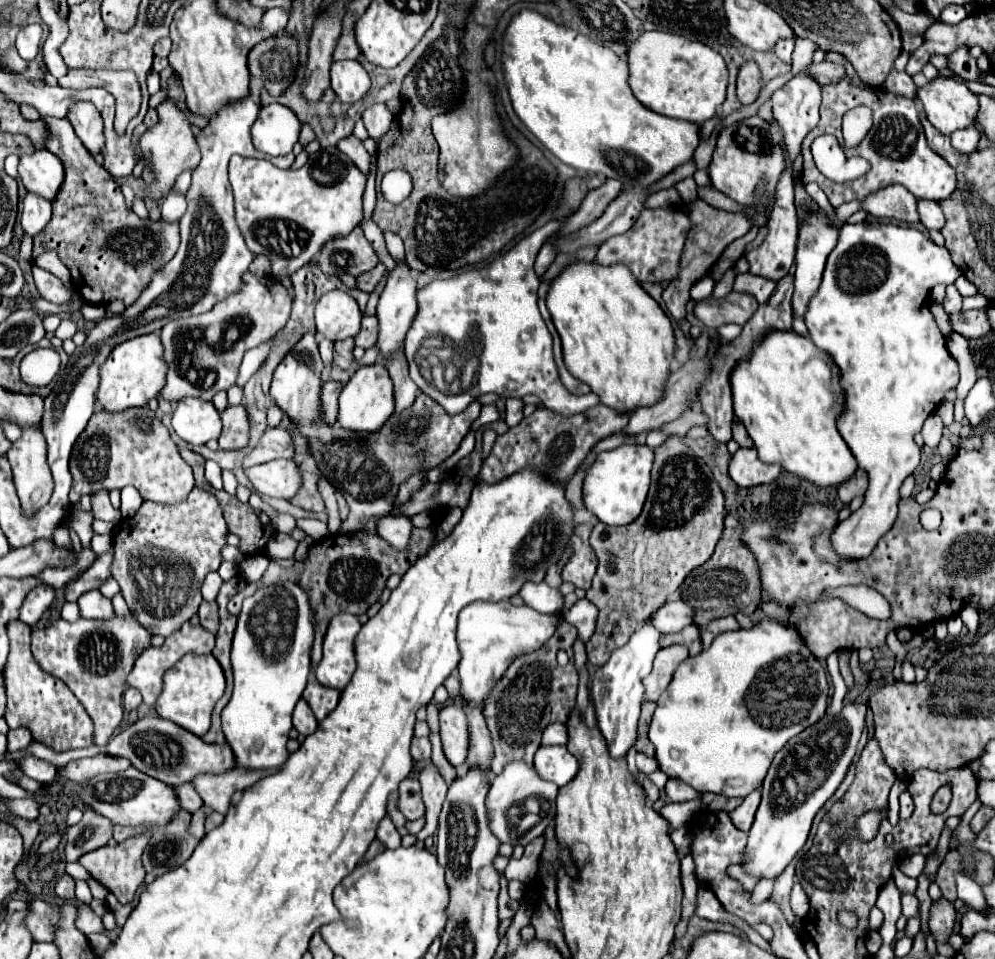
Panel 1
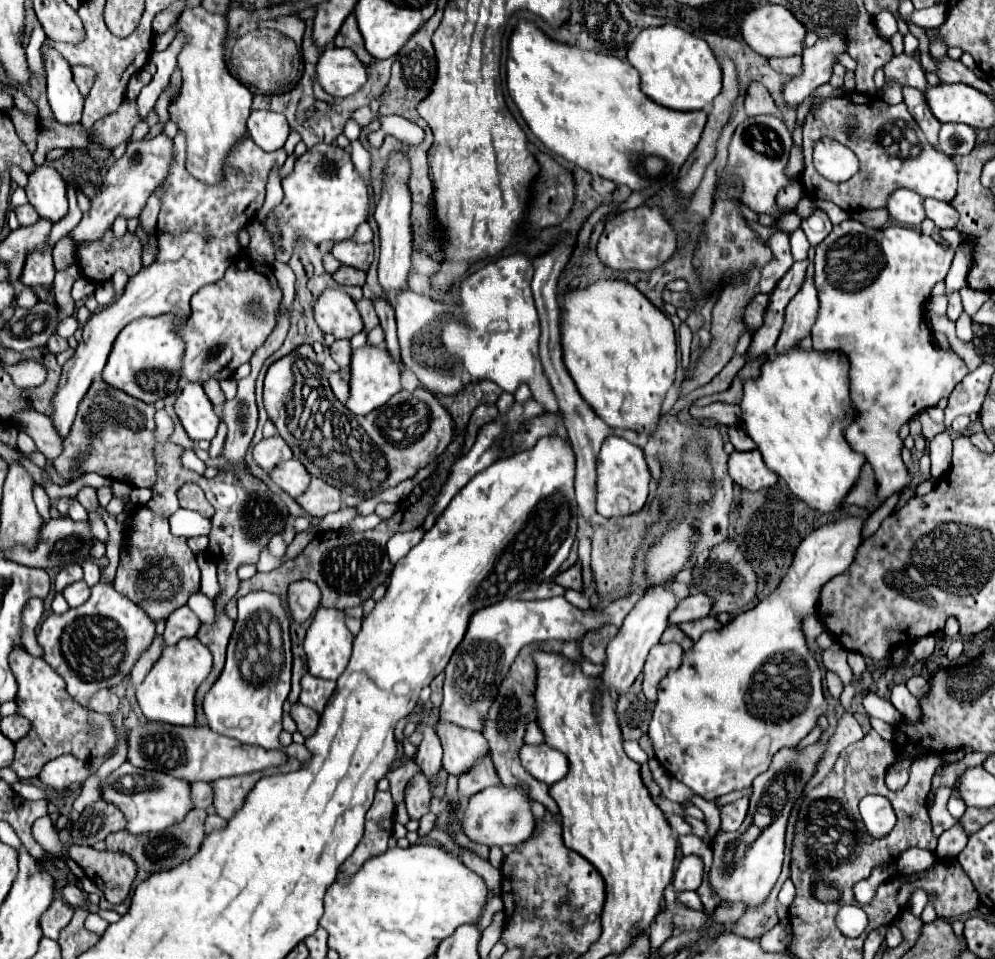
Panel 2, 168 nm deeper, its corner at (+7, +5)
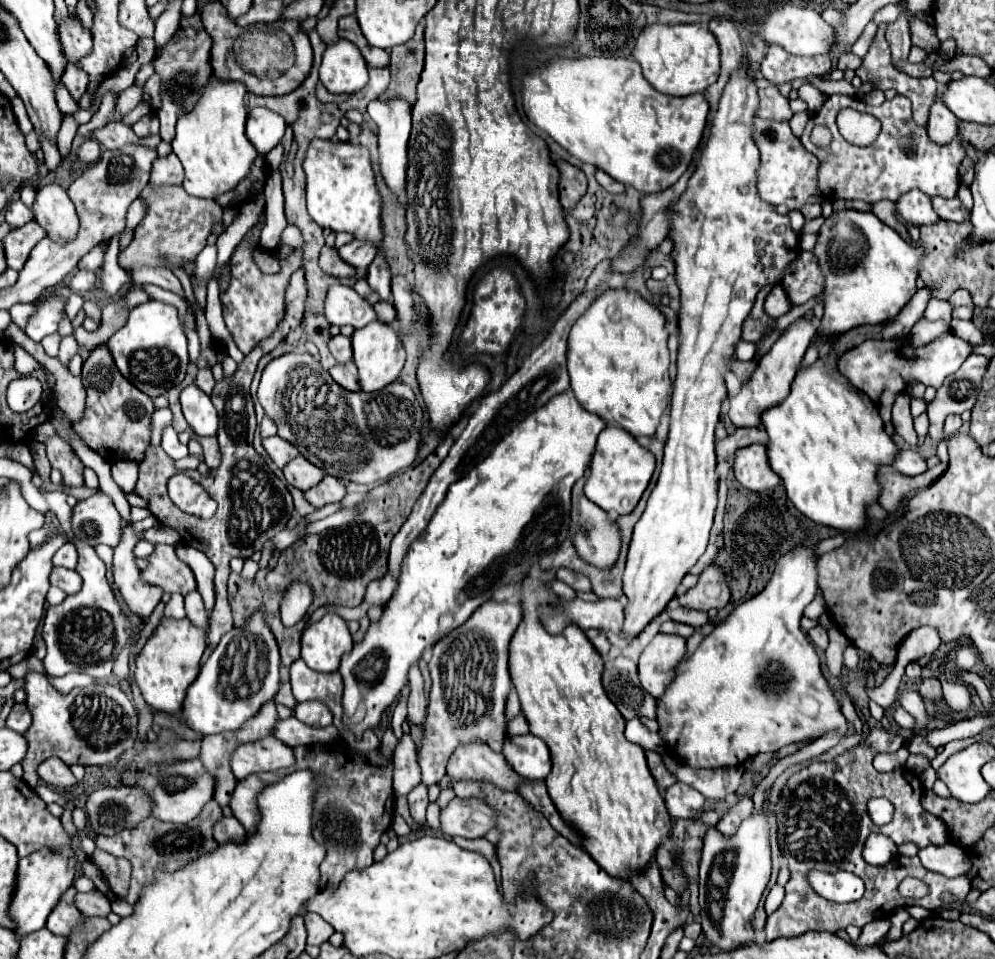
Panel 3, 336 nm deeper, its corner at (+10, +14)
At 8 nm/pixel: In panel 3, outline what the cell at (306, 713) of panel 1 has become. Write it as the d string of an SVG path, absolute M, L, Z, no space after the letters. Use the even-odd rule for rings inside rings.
M319 701L297 703L293 713L299 721L303 721L305 725L311 725L311 727L327 727L327 725L331 725L331 719L333 719L329 709L325 709L325 705L321 705Z

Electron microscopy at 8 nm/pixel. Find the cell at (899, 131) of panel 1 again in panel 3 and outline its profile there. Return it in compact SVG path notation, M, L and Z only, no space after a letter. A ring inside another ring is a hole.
M829 95L823 103L823 107L819 111L815 111L811 115L811 121L805 127L805 133L801 137L803 147L817 155L817 157L825 157L825 161L821 161L817 177L819 177L819 191L823 193L825 199L861 199L867 203L875 203L881 199L891 199L895 201L901 193L909 191L909 189L921 189L923 193L927 193L929 197L939 195L939 197L955 197L957 189L959 189L959 165L965 157L965 149L959 141L951 141L945 147L937 147L929 141L927 137L927 129L919 127L913 117L911 117L911 103L907 97L895 95L891 101L885 101L879 107L867 105L863 101L859 101L857 97L849 97L849 95ZM845 107L853 107L857 111L863 113L871 113L873 117L877 117L881 121L881 133L875 139L875 143L867 145L867 147L857 147L847 143L837 129L835 117L841 109ZM823 125L831 131L833 141L827 147L817 147L811 143L811 131L813 127Z

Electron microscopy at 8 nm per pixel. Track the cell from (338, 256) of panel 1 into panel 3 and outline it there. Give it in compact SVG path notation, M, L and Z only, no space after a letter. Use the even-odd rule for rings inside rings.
M355 239L355 241L339 247L337 251L339 251L341 259L353 267L369 267L369 263L377 255L375 245L371 241L361 241L361 239Z

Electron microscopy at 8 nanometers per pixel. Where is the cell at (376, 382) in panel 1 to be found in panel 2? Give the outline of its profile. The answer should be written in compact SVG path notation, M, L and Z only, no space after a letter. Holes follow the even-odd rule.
M364 344L354 350L352 354L352 386L350 386L350 398L346 402L346 408L352 414L368 414L374 408L380 408L386 404L394 394L402 390L400 386L400 364L392 360L388 350L382 346L370 346Z

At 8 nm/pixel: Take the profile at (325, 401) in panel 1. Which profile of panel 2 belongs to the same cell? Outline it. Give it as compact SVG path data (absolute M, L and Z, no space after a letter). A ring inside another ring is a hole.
M334 372L334 374L328 374L328 380L330 380L330 386L332 386L336 398L340 402L346 402L348 394L350 394L350 374Z

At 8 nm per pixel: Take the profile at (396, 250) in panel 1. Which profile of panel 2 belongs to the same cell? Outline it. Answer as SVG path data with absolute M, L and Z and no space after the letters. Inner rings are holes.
M354 140L350 144L350 154L352 154L352 162L354 162L356 170L360 172L362 180L366 182L366 186L370 186L370 154L368 154L368 150L360 144L360 140Z

